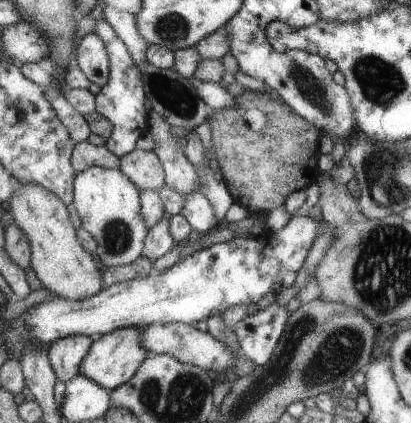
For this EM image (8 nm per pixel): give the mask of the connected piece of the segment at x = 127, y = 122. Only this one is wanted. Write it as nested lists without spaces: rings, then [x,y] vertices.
[[[106,19],[97,23],[95,32],[103,36],[111,52],[111,81],[97,95],[98,111],[107,116],[115,126],[113,135],[106,145],[119,157],[125,157],[138,149],[140,138],[148,135],[151,130],[150,110],[146,108],[148,95],[145,87],[145,74],[132,56],[126,42]]]

